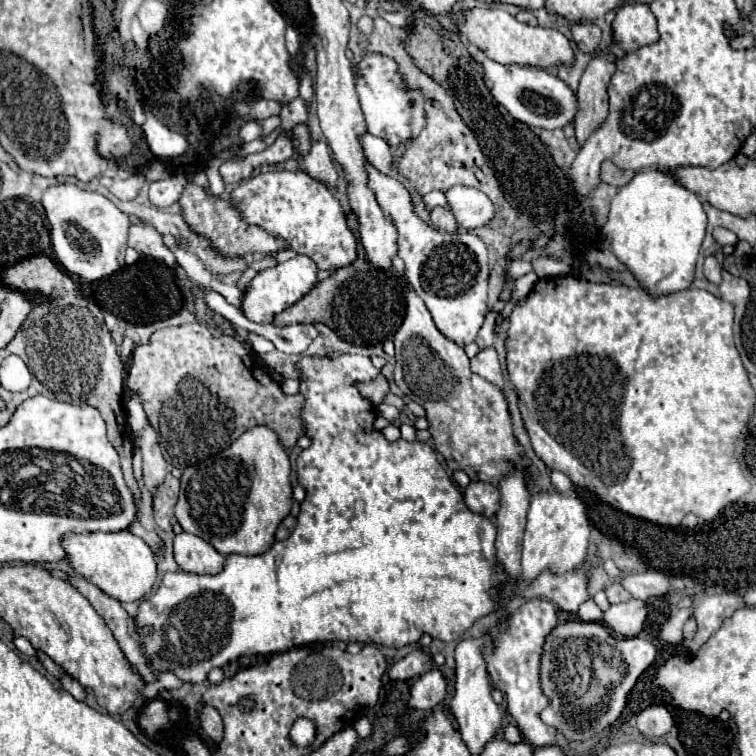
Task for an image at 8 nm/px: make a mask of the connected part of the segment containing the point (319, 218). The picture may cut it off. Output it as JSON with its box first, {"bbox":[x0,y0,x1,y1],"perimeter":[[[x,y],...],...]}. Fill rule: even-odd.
{"bbox":[230,171,356,269],"perimeter":[[[278,171],[278,173],[262,173],[254,179],[244,181],[240,187],[236,187],[230,193],[230,201],[238,203],[244,221],[250,225],[258,225],[266,229],[274,237],[284,237],[292,251],[308,255],[320,269],[340,269],[350,265],[356,259],[356,237],[346,225],[346,215],[342,211],[342,205],[338,199],[316,179],[308,177],[306,173],[290,173],[290,171]]]}

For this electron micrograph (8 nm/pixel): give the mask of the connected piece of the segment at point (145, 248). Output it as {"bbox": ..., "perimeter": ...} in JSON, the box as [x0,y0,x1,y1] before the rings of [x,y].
{"bbox":[128,223,162,259],"perimeter":[[[140,223],[140,225],[132,225],[130,227],[130,237],[128,237],[128,245],[134,247],[140,253],[148,253],[152,257],[158,259],[160,247],[162,247],[162,235],[148,223]]]}

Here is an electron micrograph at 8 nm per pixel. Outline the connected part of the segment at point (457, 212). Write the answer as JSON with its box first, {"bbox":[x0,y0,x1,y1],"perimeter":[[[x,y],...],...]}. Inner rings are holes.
{"bbox":[446,185,494,231],"perimeter":[[[456,185],[446,193],[446,201],[458,221],[458,225],[466,231],[480,229],[488,225],[494,217],[494,205],[486,193],[474,187]]]}

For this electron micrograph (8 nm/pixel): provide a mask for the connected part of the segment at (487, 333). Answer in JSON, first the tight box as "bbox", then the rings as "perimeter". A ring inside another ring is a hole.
{"bbox":[476,305,500,349],"perimeter":[[[494,305],[494,307],[492,307],[492,313],[488,313],[488,317],[486,317],[486,321],[484,321],[484,325],[482,325],[480,333],[478,333],[476,345],[478,345],[480,349],[486,349],[486,347],[492,345],[492,339],[494,339],[492,327],[494,327],[494,319],[496,319],[496,313],[498,313],[498,311],[500,311],[500,309]]]}

